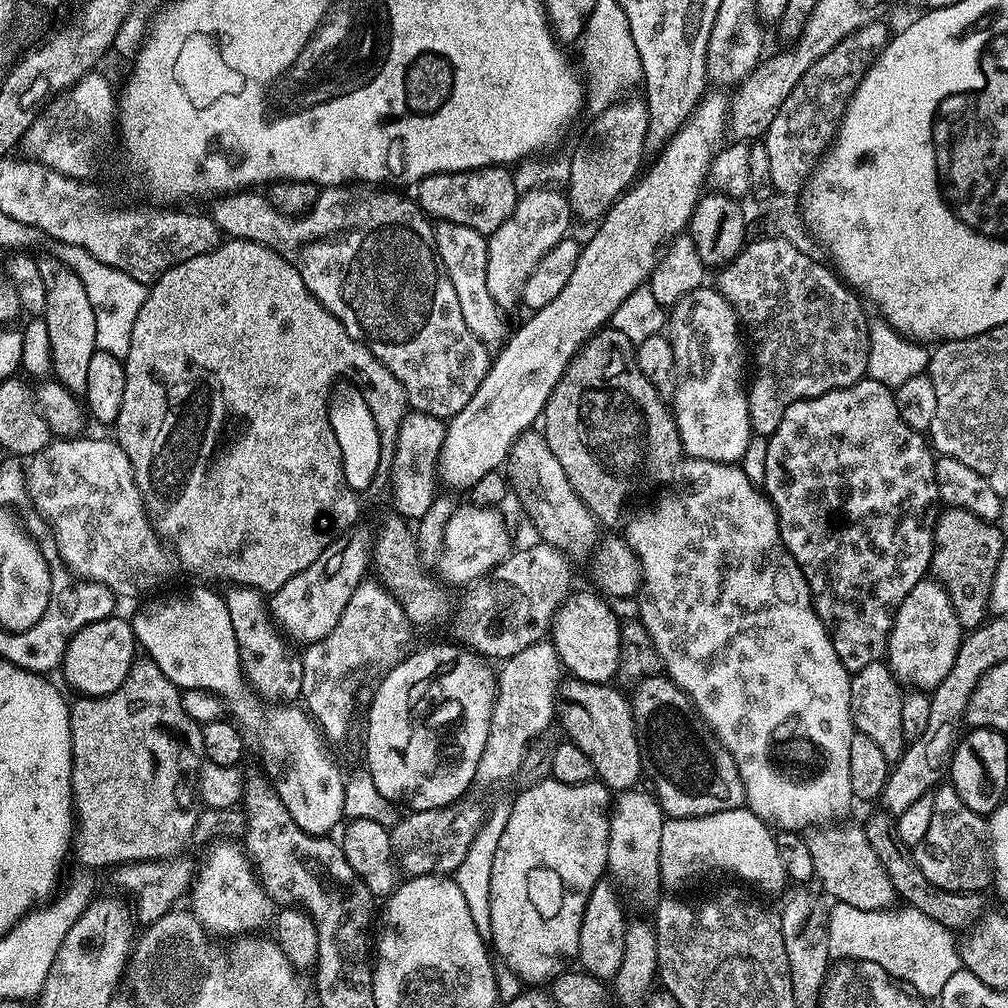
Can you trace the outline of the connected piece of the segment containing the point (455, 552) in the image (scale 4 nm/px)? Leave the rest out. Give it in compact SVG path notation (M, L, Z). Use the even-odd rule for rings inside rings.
M471 504L465 507L457 507L454 517L450 518L450 523L446 526L446 542L436 568L445 581L467 585L486 576L504 559L508 532L501 511L475 508Z

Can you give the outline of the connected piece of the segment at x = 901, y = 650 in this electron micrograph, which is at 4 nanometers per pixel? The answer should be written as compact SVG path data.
M925 578L906 594L906 598L894 609L892 617L892 628L888 631L888 651L886 653L886 663L891 668L896 679L913 686L918 690L931 690L950 674L950 666L954 666L954 658L958 658L958 650L962 639L962 629L960 619L956 617L954 606L946 594L946 590L940 585L940 581L935 578Z

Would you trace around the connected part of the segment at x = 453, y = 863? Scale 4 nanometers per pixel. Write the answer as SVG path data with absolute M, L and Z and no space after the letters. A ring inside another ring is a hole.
M461 798L453 804L441 804L439 808L409 811L401 815L400 821L390 829L392 852L401 869L408 876L447 876L462 864L470 844L486 819L486 811L476 800Z

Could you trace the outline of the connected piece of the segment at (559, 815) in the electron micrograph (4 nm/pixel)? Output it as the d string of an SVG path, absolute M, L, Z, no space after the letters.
M545 778L529 784L507 809L505 829L494 853L490 875L490 944L500 954L503 965L516 972L528 986L551 981L578 957L578 934L590 890L608 868L608 835L610 834L610 790L599 779L585 784L567 784Z

